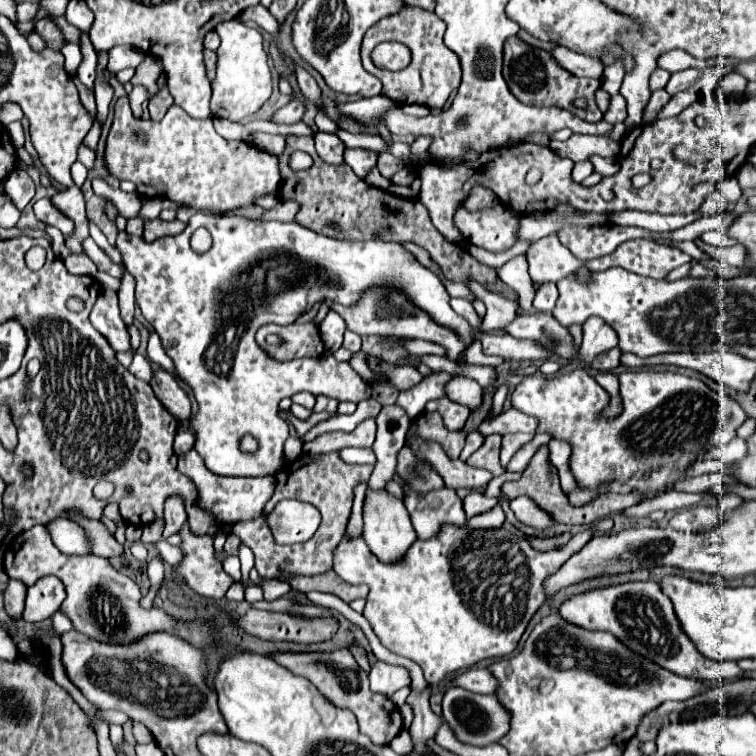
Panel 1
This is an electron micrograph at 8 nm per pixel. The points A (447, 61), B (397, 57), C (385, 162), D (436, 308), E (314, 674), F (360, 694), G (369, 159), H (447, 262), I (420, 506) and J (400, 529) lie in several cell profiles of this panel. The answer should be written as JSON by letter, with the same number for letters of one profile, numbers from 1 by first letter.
{"A":1,"B":2,"C":3,"D":4,"E":5,"F":5,"G":6,"H":7,"I":8,"J":9}

